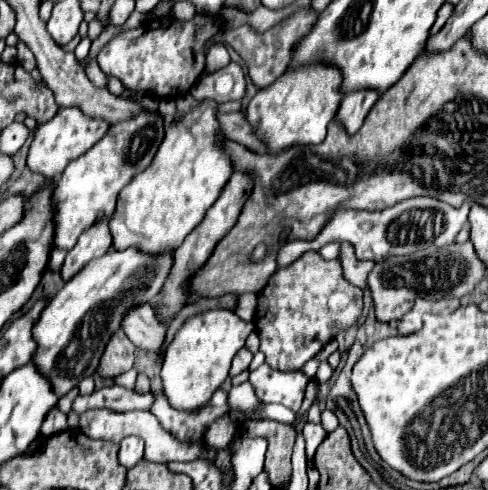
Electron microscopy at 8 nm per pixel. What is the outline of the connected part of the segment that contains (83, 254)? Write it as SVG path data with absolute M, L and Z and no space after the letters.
M100 220L96 224L92 224L92 228L88 228L88 232L84 232L84 236L80 236L80 240L76 242L76 248L72 248L72 252L68 252L64 264L62 264L62 278L70 280L76 272L80 272L92 258L104 256L110 246L112 246L112 234L108 230L108 220Z

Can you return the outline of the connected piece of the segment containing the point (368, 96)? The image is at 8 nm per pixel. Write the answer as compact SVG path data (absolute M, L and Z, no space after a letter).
M368 90L368 92L352 92L348 96L344 96L336 120L340 124L344 124L344 128L348 130L348 134L358 132L358 128L362 126L366 114L370 112L370 108L374 106L374 102L378 100L378 92L376 90Z

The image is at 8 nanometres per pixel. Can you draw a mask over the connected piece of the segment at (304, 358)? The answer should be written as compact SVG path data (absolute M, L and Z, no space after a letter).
M306 252L300 260L296 260L288 268L280 268L274 272L266 288L258 294L258 310L256 310L256 332L260 338L260 352L266 356L266 364L270 368L292 372L300 370L310 358L314 358L340 330L346 330L358 322L362 314L362 290L352 286L342 276L342 268L338 260L324 260L316 252Z

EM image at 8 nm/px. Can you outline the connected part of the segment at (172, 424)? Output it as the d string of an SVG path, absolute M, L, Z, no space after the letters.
M216 390L212 394L212 398L208 400L208 404L196 412L174 410L168 404L168 398L164 396L164 392L154 392L154 402L152 402L150 412L158 418L158 422L164 426L164 430L168 430L174 438L178 438L178 440L202 440L204 430L214 420L218 420L220 416L224 416L228 412L226 392Z

